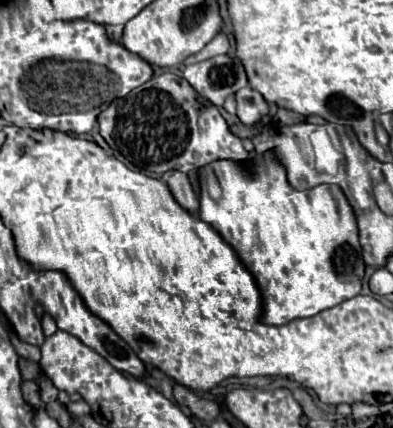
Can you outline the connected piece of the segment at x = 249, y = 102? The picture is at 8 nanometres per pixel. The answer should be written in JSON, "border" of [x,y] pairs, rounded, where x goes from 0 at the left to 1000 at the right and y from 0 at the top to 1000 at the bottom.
{"border":[[[631,201],[601,215],[601,248],[606,248],[601,271],[626,294],[651,290],[682,262],[682,243],[667,229],[667,220],[656,220],[651,210],[641,210]]]}

